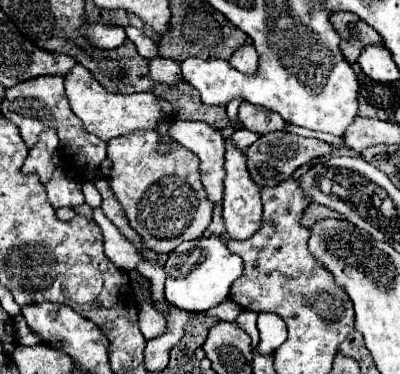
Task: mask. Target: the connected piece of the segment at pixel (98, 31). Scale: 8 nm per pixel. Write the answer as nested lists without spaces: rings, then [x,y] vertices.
[[[86,24],[80,32],[98,48],[118,48],[126,42],[124,28],[116,24]]]

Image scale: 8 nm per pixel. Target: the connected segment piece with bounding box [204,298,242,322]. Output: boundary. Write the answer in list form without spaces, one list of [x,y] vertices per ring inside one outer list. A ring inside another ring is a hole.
[[[228,298],[226,302],[220,302],[220,306],[214,306],[214,308],[210,308],[208,312],[204,312],[204,316],[212,316],[212,318],[218,318],[218,320],[234,322],[240,312],[242,312],[242,308],[240,308],[234,300]]]

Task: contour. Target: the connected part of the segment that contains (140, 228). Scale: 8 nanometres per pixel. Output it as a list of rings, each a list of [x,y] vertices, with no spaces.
[[[140,130],[134,134],[126,134],[120,138],[112,138],[108,142],[108,158],[112,160],[110,188],[122,204],[130,226],[142,236],[146,246],[158,254],[172,252],[184,240],[194,240],[204,234],[208,224],[212,222],[214,204],[206,198],[206,190],[200,182],[200,162],[198,156],[184,146],[176,146],[170,154],[156,154],[154,146],[158,142],[158,134],[154,130]]]

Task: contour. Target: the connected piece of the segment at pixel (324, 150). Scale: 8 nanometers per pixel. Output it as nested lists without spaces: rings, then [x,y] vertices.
[[[270,132],[260,136],[248,150],[246,150],[246,158],[248,158],[248,170],[252,180],[258,186],[274,186],[282,180],[286,180],[298,166],[310,162],[312,158],[318,156],[328,156],[334,150],[332,144],[316,140],[316,138],[304,138],[298,134],[290,134],[290,132]]]

